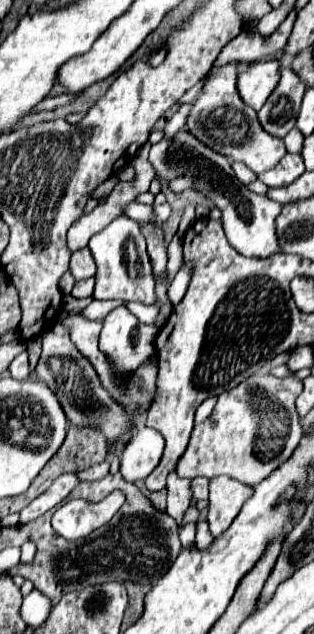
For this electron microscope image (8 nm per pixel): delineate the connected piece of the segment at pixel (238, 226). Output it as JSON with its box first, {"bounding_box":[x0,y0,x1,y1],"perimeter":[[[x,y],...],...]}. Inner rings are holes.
{"bounding_box":[148,127,282,257],"perimeter":[[[186,127],[180,129],[174,139],[164,135],[162,141],[152,145],[148,161],[152,163],[158,179],[162,179],[162,181],[170,181],[180,175],[194,177],[196,189],[200,193],[204,193],[206,199],[210,199],[216,207],[222,209],[222,225],[224,225],[226,237],[238,253],[242,253],[246,257],[268,257],[272,253],[280,251],[274,219],[280,215],[282,205],[278,201],[268,199],[266,195],[258,195],[258,193],[250,191],[248,187],[244,187],[234,177],[230,159],[222,157],[220,153],[214,153],[208,145],[202,145],[202,141],[198,141],[194,135],[190,135],[190,131]]]}

